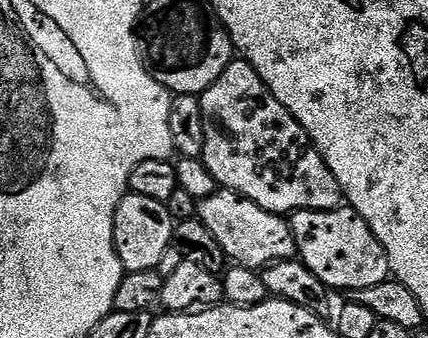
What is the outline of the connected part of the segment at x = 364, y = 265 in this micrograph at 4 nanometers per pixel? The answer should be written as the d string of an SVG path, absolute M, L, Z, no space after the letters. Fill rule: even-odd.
M342 205L335 211L295 211L289 219L295 233L297 254L302 263L334 292L352 293L359 289L371 289L386 282L391 272L383 245L371 233L367 221L358 211ZM337 290L337 291L336 291Z

